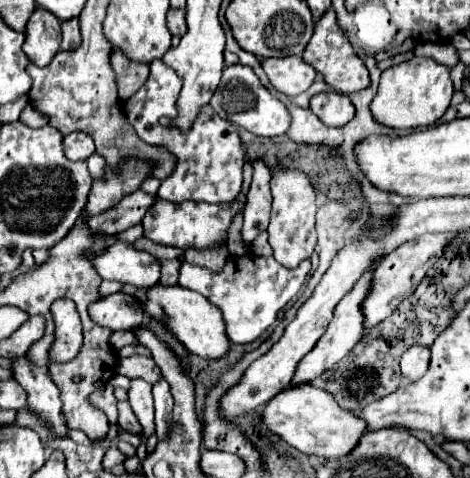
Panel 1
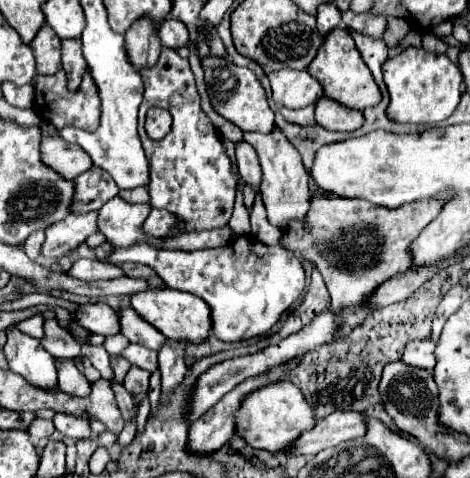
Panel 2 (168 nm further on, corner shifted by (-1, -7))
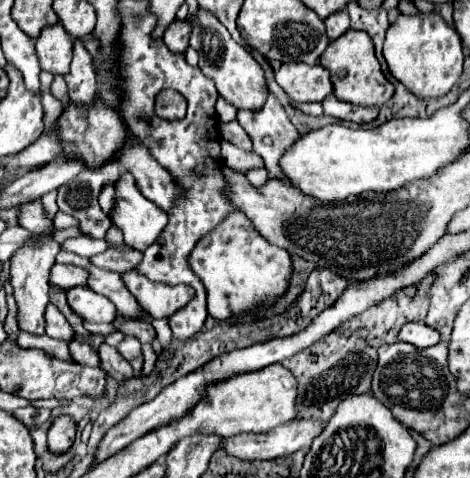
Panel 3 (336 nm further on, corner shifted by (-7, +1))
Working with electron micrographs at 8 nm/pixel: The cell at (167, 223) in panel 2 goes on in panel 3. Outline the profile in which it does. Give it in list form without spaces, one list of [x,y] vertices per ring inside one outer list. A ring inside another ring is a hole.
[[[124,174],[116,180],[116,200],[110,212],[110,220],[116,228],[122,230],[124,242],[144,252],[154,238],[160,236],[164,226],[168,224],[168,214],[160,212],[156,204],[144,198],[130,174]]]

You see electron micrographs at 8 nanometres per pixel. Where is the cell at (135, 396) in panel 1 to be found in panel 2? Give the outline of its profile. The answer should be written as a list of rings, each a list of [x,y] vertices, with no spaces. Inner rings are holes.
[[[130,368],[126,378],[124,378],[124,386],[126,390],[136,398],[136,402],[140,404],[140,400],[146,398],[148,394],[148,378],[150,374],[148,372],[142,372],[142,368]]]

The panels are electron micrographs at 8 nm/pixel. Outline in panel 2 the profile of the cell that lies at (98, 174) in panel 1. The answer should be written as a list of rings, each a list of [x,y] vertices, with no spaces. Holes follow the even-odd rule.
[[[92,166],[90,170],[76,176],[74,184],[76,194],[74,204],[70,206],[72,214],[86,214],[90,210],[100,210],[120,190],[110,178],[110,174],[98,166]]]

